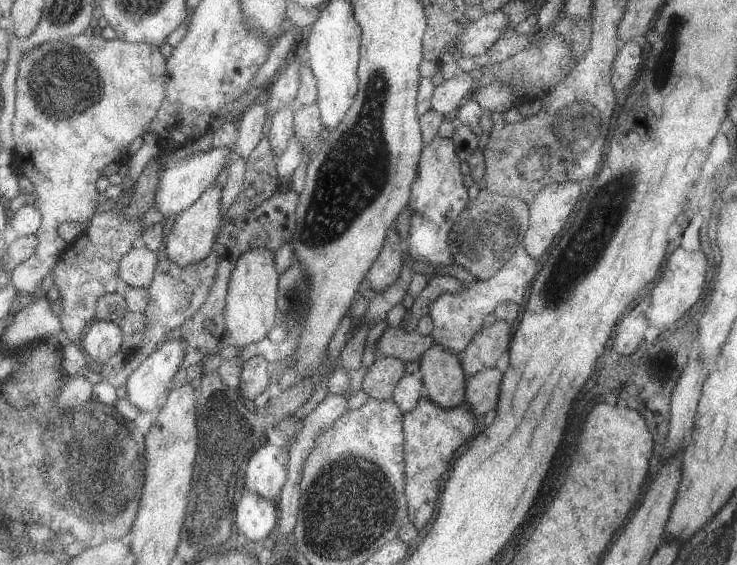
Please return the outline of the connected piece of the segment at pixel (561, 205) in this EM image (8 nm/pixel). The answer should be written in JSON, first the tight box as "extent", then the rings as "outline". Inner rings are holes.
{"extent":[521,182,581,260],"outline":[[[561,182],[561,184],[547,184],[543,190],[539,190],[539,194],[535,194],[535,198],[531,198],[529,202],[529,228],[523,236],[521,246],[527,250],[527,254],[535,260],[539,260],[545,250],[551,246],[553,238],[557,238],[557,232],[561,232],[561,228],[565,226],[567,216],[571,214],[573,206],[577,204],[579,196],[581,196],[581,182]]]}

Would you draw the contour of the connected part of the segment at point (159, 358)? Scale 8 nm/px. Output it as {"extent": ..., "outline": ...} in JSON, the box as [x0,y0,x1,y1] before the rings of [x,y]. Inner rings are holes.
{"extent":[127,340,185,412],"outline":[[[165,340],[155,352],[151,352],[127,378],[127,400],[141,412],[155,412],[157,400],[171,390],[171,378],[181,370],[185,358],[185,342]]]}

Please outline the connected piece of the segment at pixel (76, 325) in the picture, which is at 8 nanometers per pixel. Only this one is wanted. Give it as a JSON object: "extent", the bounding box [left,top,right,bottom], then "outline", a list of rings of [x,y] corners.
{"extent":[53,186,141,344],"outline":[[[123,186],[123,190],[127,188],[127,194],[119,200],[119,206],[115,210],[109,212],[95,212],[93,218],[89,220],[89,226],[77,236],[73,238],[73,242],[65,248],[65,252],[61,254],[57,266],[53,266],[53,282],[59,288],[59,296],[61,296],[61,312],[57,314],[61,324],[63,324],[63,332],[69,340],[69,344],[75,344],[83,338],[85,330],[89,328],[89,324],[95,320],[95,302],[97,298],[105,296],[105,294],[113,294],[115,290],[121,290],[119,284],[119,260],[139,242],[141,236],[141,220],[125,220],[125,216],[119,212],[123,206],[127,206],[129,196],[131,196],[131,186]]]}

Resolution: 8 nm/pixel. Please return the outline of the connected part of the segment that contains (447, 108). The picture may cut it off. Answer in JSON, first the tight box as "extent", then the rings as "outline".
{"extent":[429,72,473,120],"outline":[[[457,72],[453,78],[443,80],[439,86],[433,88],[433,94],[429,98],[431,110],[443,114],[447,120],[453,118],[453,112],[467,100],[473,98],[473,78],[469,72]]]}

